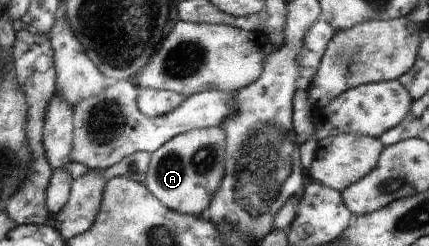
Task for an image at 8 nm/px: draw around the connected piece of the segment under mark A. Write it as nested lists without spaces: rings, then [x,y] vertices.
[[[222,127],[180,133],[151,153],[144,185],[168,210],[192,216],[205,214],[222,183],[225,146],[226,135]]]

